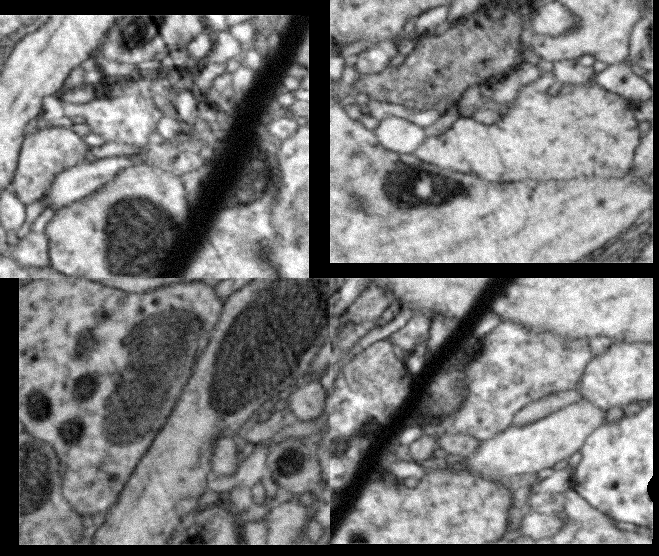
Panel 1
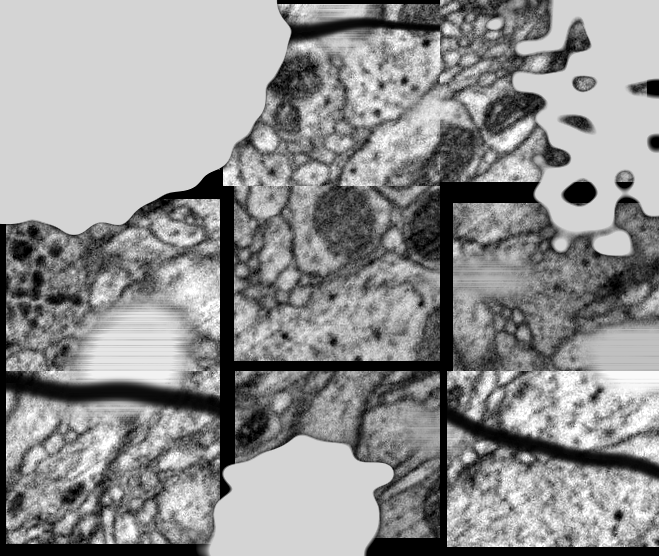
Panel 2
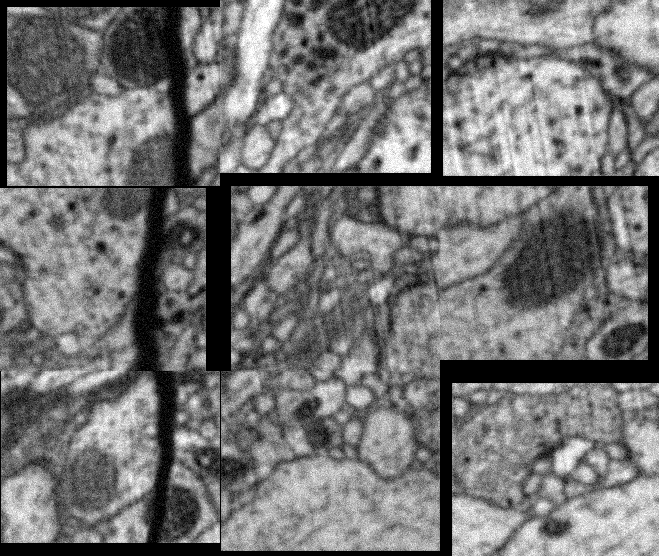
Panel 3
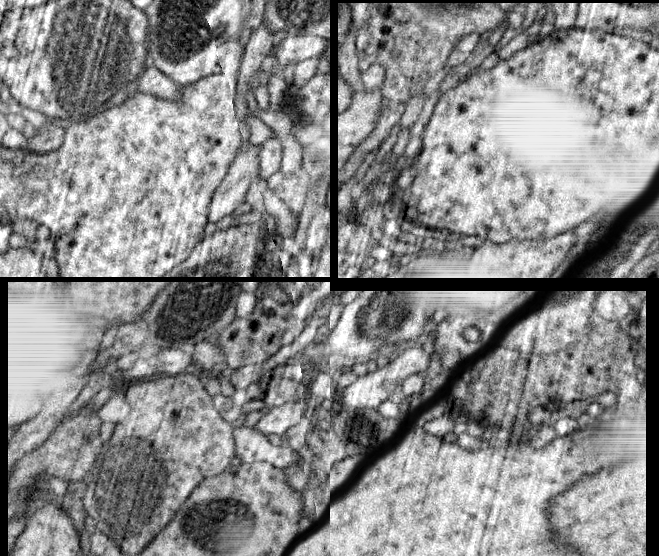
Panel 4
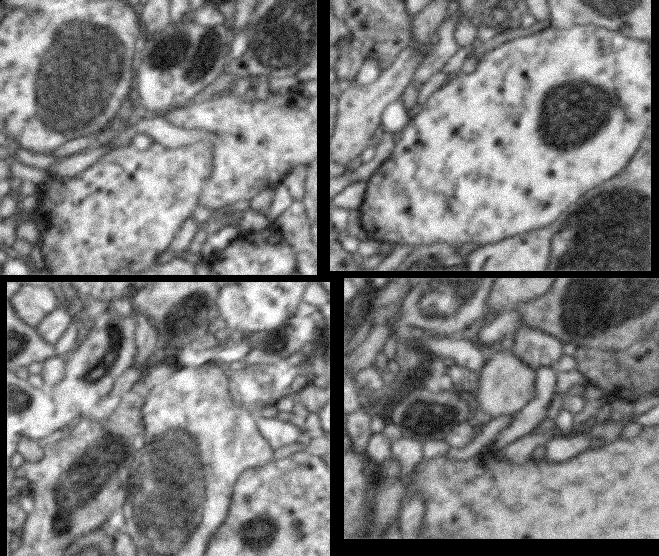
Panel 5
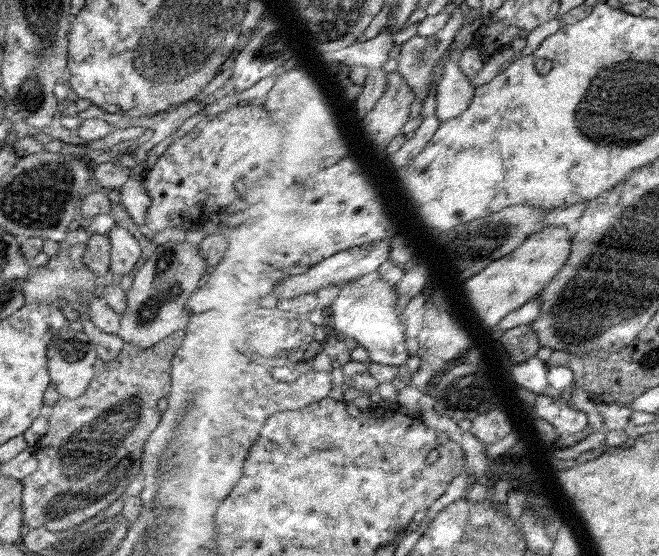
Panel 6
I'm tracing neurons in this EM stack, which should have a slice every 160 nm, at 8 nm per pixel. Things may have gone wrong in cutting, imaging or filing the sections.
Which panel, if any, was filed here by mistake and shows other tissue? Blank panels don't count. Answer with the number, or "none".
none

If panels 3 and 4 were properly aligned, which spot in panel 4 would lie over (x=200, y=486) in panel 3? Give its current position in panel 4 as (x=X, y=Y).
(x=268, y=499)

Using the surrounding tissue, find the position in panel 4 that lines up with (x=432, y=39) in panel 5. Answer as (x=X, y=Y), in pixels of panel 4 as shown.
(x=455, y=26)

